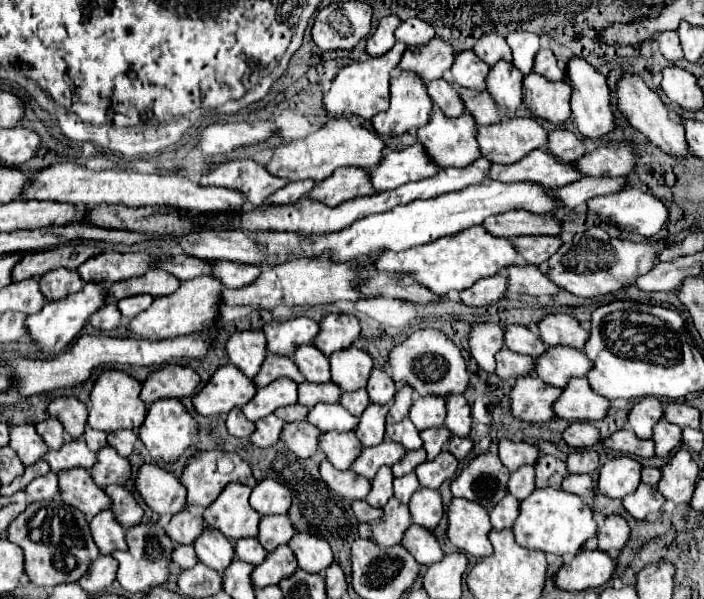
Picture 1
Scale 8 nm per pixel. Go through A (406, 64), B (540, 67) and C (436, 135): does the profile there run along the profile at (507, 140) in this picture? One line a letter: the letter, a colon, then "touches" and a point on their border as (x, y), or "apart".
A: apart
B: apart
C: touches (477, 141)

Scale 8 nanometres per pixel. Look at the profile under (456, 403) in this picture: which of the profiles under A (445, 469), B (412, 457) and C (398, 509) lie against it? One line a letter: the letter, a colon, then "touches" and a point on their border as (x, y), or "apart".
A: apart
B: apart
C: apart

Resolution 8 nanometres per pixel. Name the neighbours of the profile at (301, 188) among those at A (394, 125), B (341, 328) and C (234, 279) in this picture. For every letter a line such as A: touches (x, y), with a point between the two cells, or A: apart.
A: apart
B: apart
C: apart

